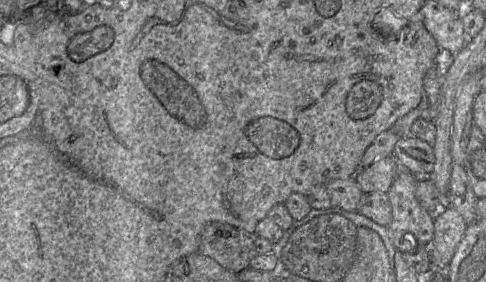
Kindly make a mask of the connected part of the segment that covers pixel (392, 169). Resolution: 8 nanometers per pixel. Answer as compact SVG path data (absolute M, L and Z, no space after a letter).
M394 155L377 159L371 165L360 168L354 178L363 194L371 192L387 193L397 176Z

